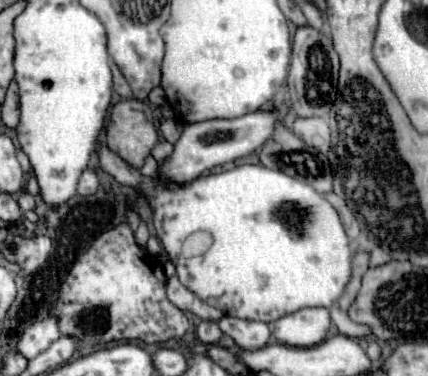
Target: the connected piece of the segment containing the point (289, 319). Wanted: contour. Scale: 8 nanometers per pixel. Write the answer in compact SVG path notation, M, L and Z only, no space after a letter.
M324 307L300 309L278 321L270 323L272 335L284 343L294 347L312 347L326 337L330 327L330 313Z

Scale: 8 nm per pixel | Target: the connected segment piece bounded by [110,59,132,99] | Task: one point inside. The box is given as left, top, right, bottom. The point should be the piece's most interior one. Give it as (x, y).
(121, 87)

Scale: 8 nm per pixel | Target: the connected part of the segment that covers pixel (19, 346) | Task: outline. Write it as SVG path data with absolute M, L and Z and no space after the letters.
M56 317L42 319L38 325L30 325L16 341L16 351L26 357L34 359L40 351L48 349L50 343L54 343L60 337L56 327Z

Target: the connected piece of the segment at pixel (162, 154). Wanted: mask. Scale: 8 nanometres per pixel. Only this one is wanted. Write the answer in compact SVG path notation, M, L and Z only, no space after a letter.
M160 141L160 143L156 143L154 149L152 149L152 157L154 157L156 161L166 159L170 153L172 153L172 143L168 143L168 141Z

